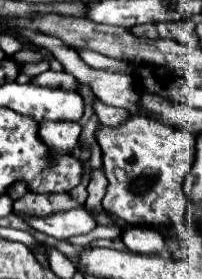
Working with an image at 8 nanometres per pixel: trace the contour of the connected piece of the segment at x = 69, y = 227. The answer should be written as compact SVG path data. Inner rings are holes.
M74 208L74 210L68 210L68 212L56 212L56 214L46 216L46 218L22 216L22 214L18 214L18 216L24 222L28 222L34 230L44 232L44 234L58 238L58 240L66 240L70 236L86 234L92 228L96 228L94 218L84 208Z

